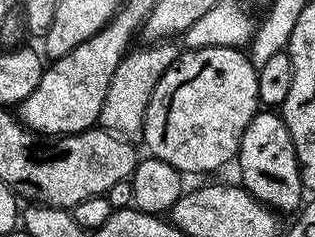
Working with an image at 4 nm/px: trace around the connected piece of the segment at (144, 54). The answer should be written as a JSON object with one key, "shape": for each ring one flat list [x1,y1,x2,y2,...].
{"shape":[[159,41,136,51,130,50,125,58,119,61,119,69,115,69,115,77,111,77,111,85,107,85,107,97,103,97,103,109,99,120,106,131,122,137,140,136,144,130,145,113,150,103,151,93,163,73,176,61,179,49,172,42]]}

